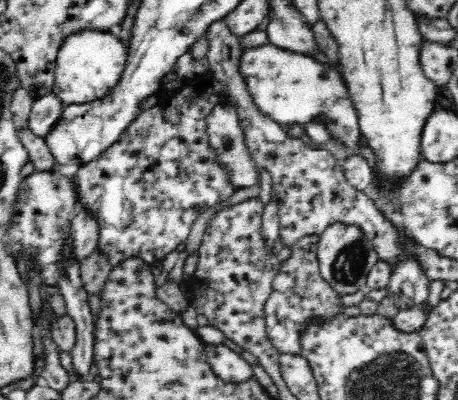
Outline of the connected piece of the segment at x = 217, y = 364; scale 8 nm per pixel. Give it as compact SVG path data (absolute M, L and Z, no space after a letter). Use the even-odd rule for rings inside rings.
M203 344L207 363L217 377L233 383L243 382L253 374L253 366L224 344Z

